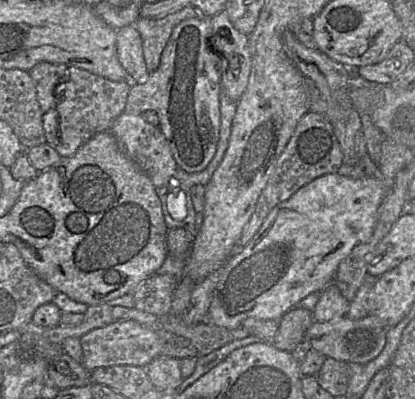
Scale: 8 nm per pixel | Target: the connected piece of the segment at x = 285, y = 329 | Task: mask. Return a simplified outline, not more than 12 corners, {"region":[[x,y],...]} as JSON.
{"region":[[289,309],[272,344],[293,351],[313,322],[312,312]]}

